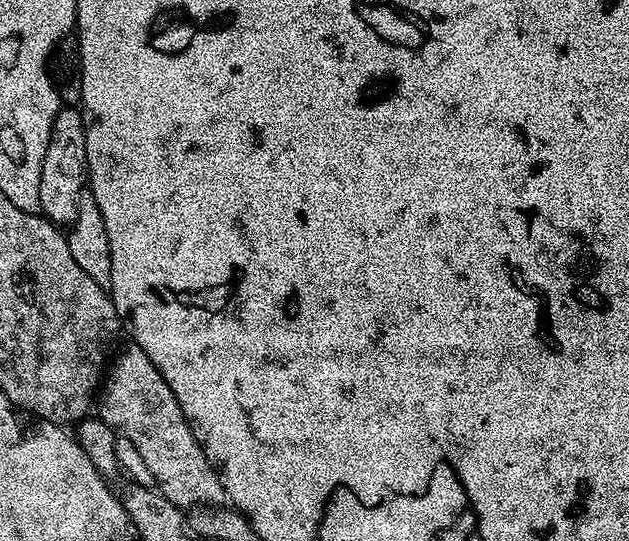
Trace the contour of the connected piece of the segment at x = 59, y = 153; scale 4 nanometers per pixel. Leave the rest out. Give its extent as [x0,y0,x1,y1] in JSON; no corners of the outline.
[41,109,87,225]

